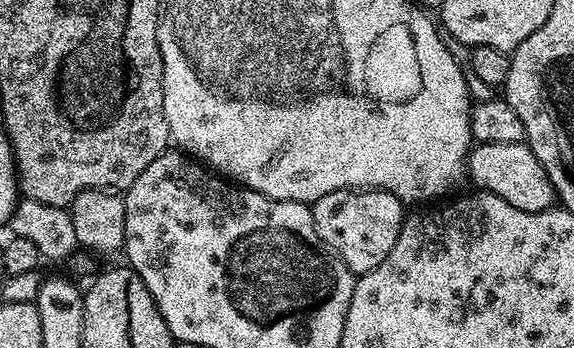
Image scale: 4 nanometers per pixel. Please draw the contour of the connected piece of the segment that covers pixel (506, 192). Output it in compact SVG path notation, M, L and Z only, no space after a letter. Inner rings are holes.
M476 142L474 146L472 146L471 153L467 157L467 174L469 176L470 182L475 182L474 185L478 190L488 191L489 193L493 193L497 197L501 197L505 201L509 201L509 205L513 205L517 209L525 209L525 213L537 213L538 211L549 211L552 210L556 206L557 196L555 194L555 190L553 189L553 185L549 181L549 173L545 173L545 169L541 165L541 161L537 161L537 157L532 153L530 147L527 146L526 142L515 143L515 144L493 144L493 143L478 143Z

